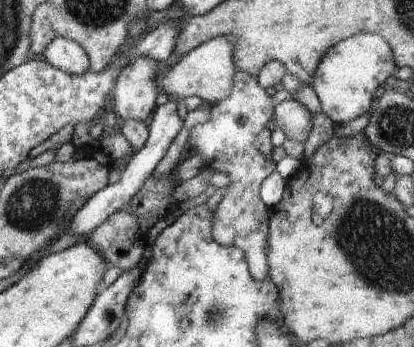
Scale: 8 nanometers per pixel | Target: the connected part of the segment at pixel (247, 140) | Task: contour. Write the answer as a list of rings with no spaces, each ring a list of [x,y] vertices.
[[[238,70],[235,74],[232,92],[224,100],[219,100],[211,105],[210,118],[201,125],[191,128],[188,143],[191,144],[192,156],[200,152],[203,167],[208,167],[216,172],[223,172],[230,176],[232,183],[227,186],[226,194],[219,202],[218,208],[214,211],[211,233],[214,240],[221,245],[234,245],[244,251],[246,262],[249,264],[249,272],[257,281],[264,280],[269,276],[269,266],[267,263],[267,238],[269,231],[270,209],[262,202],[260,187],[276,171],[276,163],[267,158],[256,148],[256,137],[265,129],[270,117],[273,115],[277,106],[274,104],[265,89],[263,89],[249,72]]]

